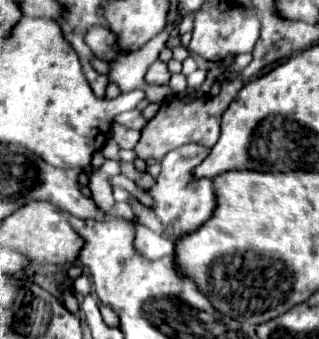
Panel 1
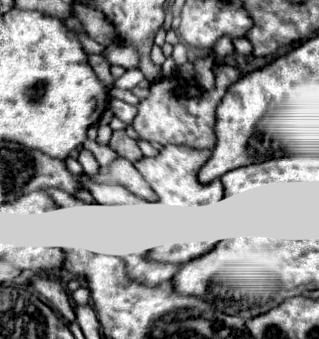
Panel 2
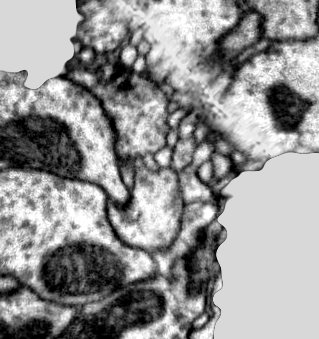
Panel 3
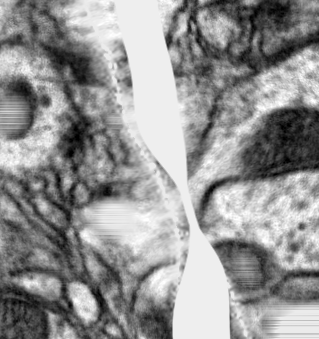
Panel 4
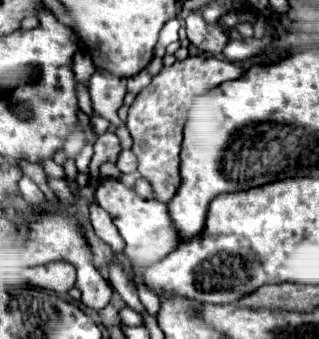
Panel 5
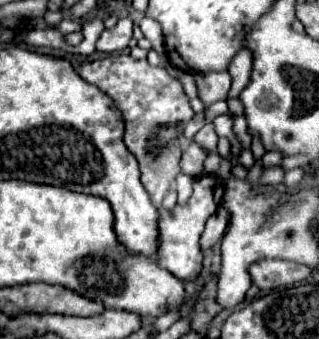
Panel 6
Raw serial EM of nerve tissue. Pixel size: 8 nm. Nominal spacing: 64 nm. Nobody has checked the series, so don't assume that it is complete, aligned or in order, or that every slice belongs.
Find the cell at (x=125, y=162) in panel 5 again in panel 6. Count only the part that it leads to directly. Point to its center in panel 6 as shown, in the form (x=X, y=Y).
(x=192, y=159)

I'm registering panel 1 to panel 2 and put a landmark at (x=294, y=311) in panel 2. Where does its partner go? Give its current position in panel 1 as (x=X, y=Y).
(x=299, y=316)

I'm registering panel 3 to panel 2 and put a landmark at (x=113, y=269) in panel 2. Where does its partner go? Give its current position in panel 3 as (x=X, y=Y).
(x=196, y=238)

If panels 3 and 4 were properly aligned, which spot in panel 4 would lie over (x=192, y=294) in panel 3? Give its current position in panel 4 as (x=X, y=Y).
(x=115, y=305)

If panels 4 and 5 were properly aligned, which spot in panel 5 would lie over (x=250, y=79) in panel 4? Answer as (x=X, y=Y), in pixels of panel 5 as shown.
(x=235, y=87)

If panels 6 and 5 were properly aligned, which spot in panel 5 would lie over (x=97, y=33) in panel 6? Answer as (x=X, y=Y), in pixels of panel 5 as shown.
(x=222, y=30)

